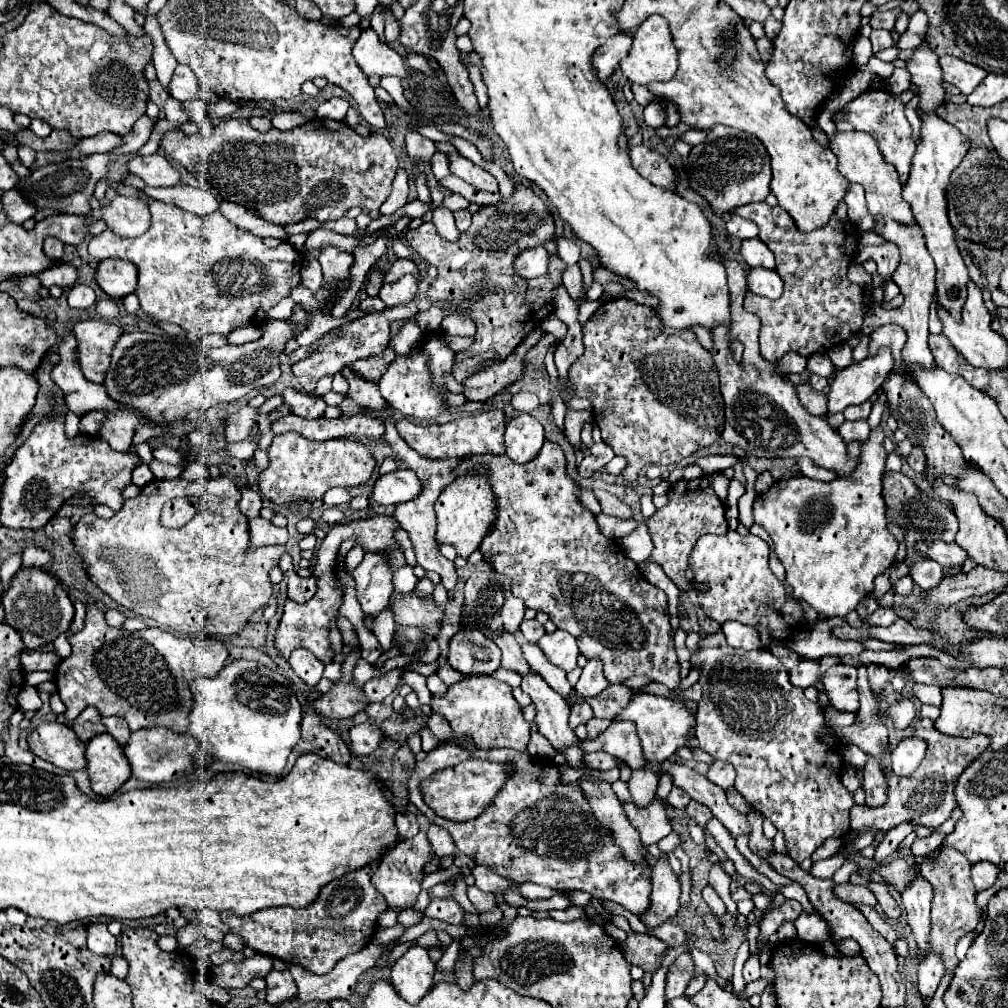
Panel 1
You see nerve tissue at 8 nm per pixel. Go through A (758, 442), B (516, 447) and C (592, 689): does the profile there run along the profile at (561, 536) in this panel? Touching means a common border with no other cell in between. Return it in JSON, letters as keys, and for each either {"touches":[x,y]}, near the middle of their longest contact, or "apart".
{"A":"apart","B":{"touches":[528,461]},"C":{"touches":[602,669]}}

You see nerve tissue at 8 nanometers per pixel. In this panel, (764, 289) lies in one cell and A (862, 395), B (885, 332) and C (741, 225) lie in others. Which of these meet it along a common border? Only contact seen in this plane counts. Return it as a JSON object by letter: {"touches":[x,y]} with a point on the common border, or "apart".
{"A":"apart","B":"apart","C":"apart"}

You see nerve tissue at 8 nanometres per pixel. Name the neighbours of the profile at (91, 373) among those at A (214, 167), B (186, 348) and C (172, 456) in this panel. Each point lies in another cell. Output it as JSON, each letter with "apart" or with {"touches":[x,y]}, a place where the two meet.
{"A":"apart","B":{"touches":[110,357]},"C":"apart"}

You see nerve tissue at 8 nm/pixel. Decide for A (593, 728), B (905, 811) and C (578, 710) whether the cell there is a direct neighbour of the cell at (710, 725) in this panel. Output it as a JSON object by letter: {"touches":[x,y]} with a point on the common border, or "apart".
{"A":"apart","B":{"touches":[849,819]},"C":"apart"}

